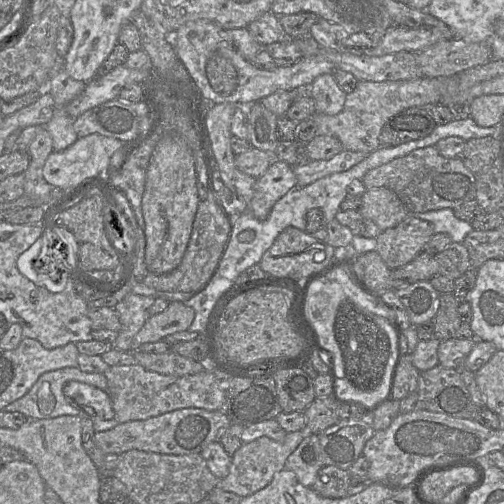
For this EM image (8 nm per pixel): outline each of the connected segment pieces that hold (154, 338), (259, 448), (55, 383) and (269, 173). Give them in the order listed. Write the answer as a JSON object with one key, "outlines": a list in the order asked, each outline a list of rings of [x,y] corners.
{"outlines":[[[[169,302],[168,307],[148,318],[140,331],[133,339],[133,348],[144,343],[153,343],[163,340],[176,332],[187,331],[195,317],[193,308],[184,302]]],[[[307,430],[288,432],[281,442],[262,436],[242,444],[231,456],[229,473],[225,478],[218,480],[217,487],[240,497],[251,495],[264,488],[272,481],[277,472],[285,468],[288,456],[301,443],[306,433],[308,433]]],[[[78,367],[64,368],[41,375],[23,397],[6,406],[3,411],[9,413],[20,412],[24,414],[27,419],[53,419],[59,416],[79,416],[80,418],[91,418],[85,412],[80,412],[78,409],[72,407],[65,399],[63,388],[71,381],[89,384],[107,392],[107,380],[104,374],[86,373],[81,371]]],[[[274,159],[266,172],[256,179],[248,211],[260,221],[266,220],[274,204],[297,185],[293,167]]]]}

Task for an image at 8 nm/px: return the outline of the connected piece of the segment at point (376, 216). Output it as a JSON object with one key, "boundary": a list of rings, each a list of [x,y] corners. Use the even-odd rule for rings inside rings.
{"boundary":[[[387,187],[367,189],[361,197],[358,211],[365,219],[373,221],[380,231],[397,226],[412,213]]]}

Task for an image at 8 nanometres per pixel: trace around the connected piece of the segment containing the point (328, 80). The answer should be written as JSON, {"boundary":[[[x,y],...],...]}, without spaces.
{"boundary":[[[333,73],[318,76],[311,84],[316,113],[337,115],[343,108],[347,93],[339,86]]]}

